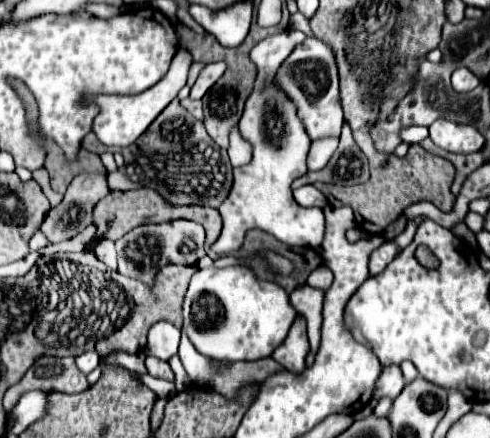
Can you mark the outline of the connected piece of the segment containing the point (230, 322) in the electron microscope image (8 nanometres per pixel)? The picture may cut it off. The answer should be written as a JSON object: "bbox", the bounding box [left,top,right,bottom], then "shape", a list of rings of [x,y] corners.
{"bbox":[183,266,297,360],"shape":[[[245,266],[197,270],[183,304],[183,330],[193,346],[215,360],[259,360],[271,356],[285,340],[297,312],[287,292],[275,282],[259,280]]]}

